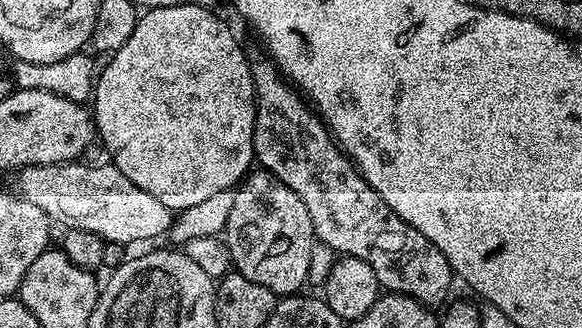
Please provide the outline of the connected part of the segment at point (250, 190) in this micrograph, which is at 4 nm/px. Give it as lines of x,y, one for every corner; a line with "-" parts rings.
266,169
248,172
238,186
225,240
234,272
245,275
245,279
253,279
253,283
261,283
261,287
269,287
277,295
295,295
307,285
309,259
317,243
313,219
309,219
301,195

